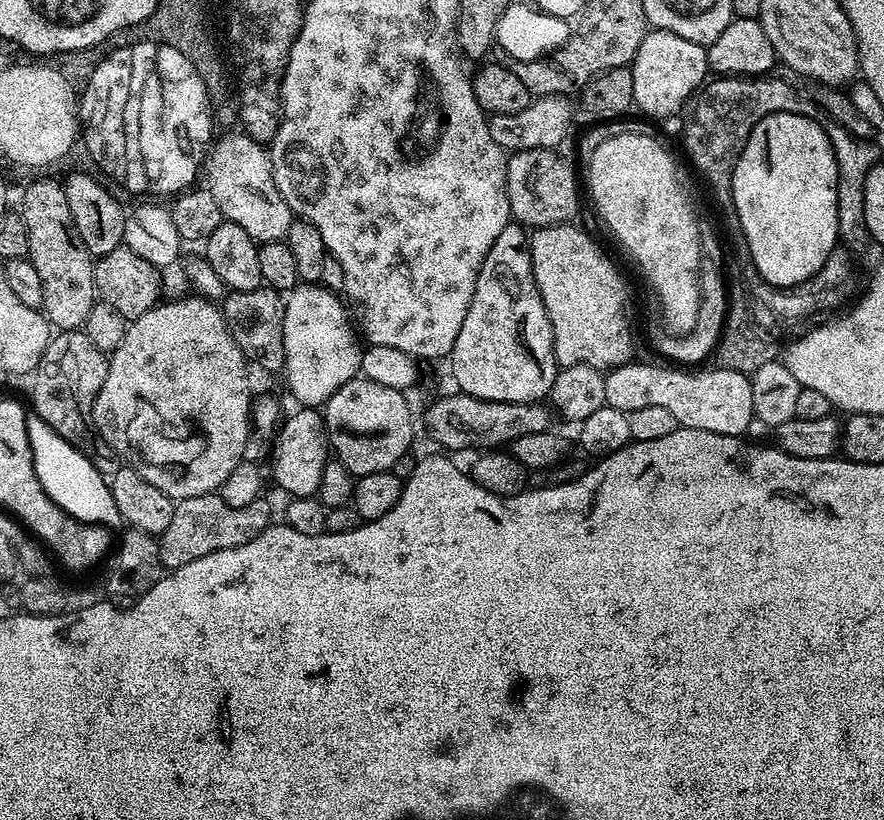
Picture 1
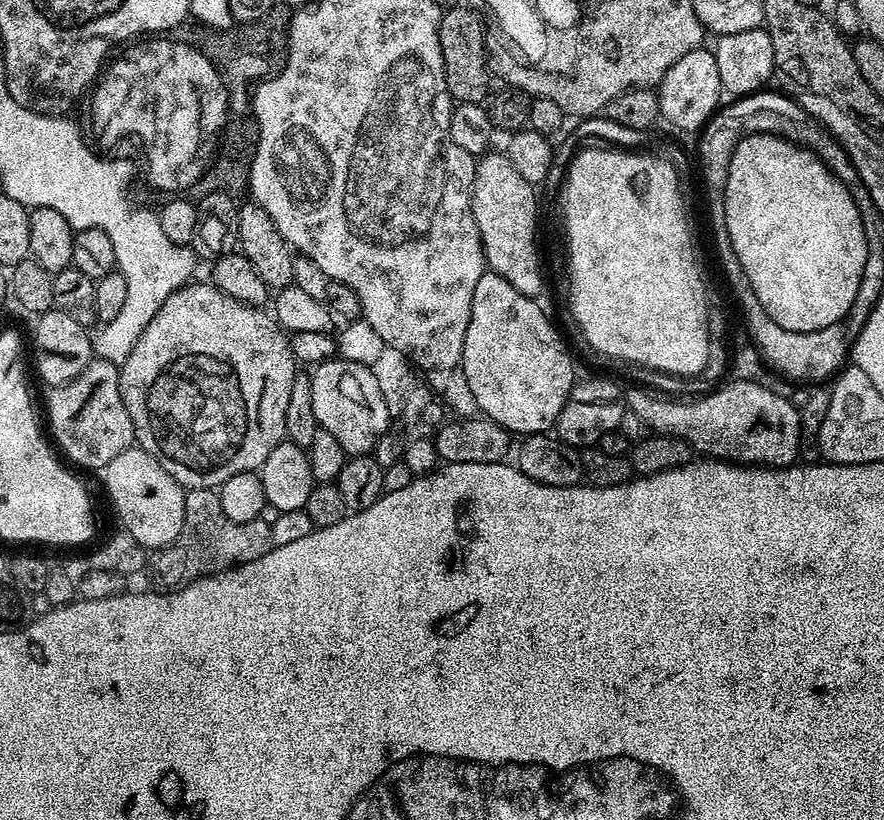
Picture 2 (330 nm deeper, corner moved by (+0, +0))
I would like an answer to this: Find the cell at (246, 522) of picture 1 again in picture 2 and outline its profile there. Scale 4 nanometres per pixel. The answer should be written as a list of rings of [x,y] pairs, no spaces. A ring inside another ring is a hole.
[[[189,488],[184,493],[186,514],[178,538],[165,548],[155,549],[146,568],[152,571],[152,580],[157,589],[179,590],[204,576],[224,572],[238,564],[254,562],[274,547],[272,526],[260,519],[254,522],[234,522],[222,511],[220,494],[214,488]]]

